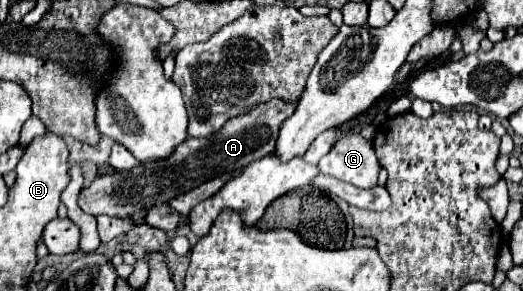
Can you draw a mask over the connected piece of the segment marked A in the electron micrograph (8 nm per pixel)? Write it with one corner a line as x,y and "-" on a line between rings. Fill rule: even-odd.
270,99
270,103
262,103
252,107
246,115
238,115
224,123
224,127
210,137
188,137
182,145
176,147
174,155
166,161
138,165
128,173
114,175
98,175
88,189
80,191
80,207
90,215
114,215
114,217
130,217
140,207
162,205
176,195
182,195
190,189
196,189
208,179
218,175
236,173
246,165
254,163
270,155
276,147
278,129
284,119
294,113
296,105
280,99

